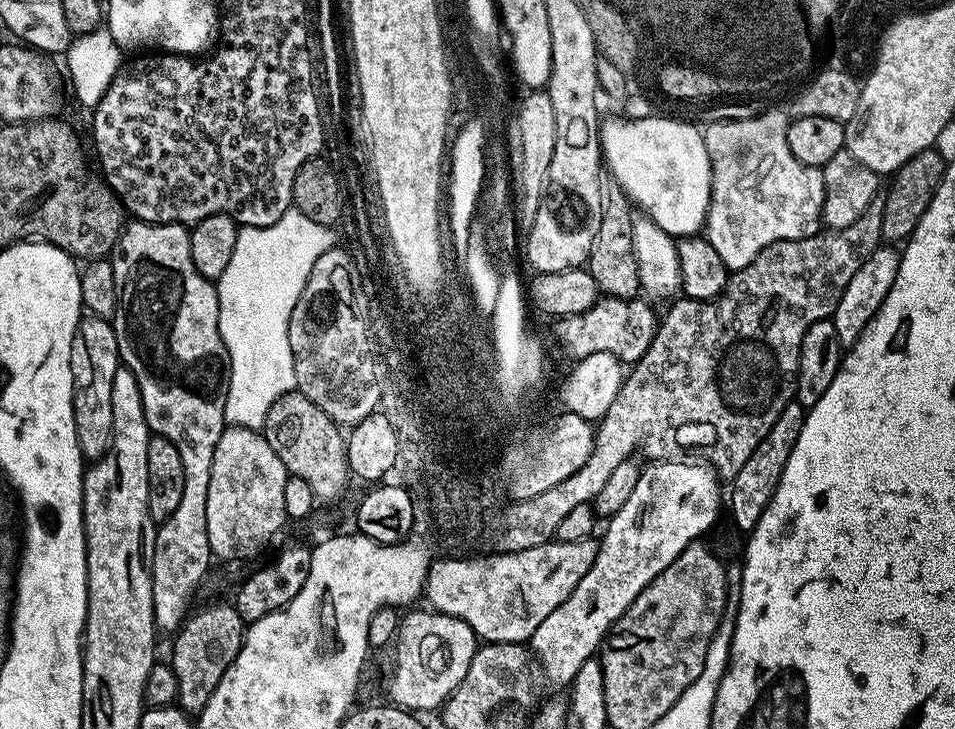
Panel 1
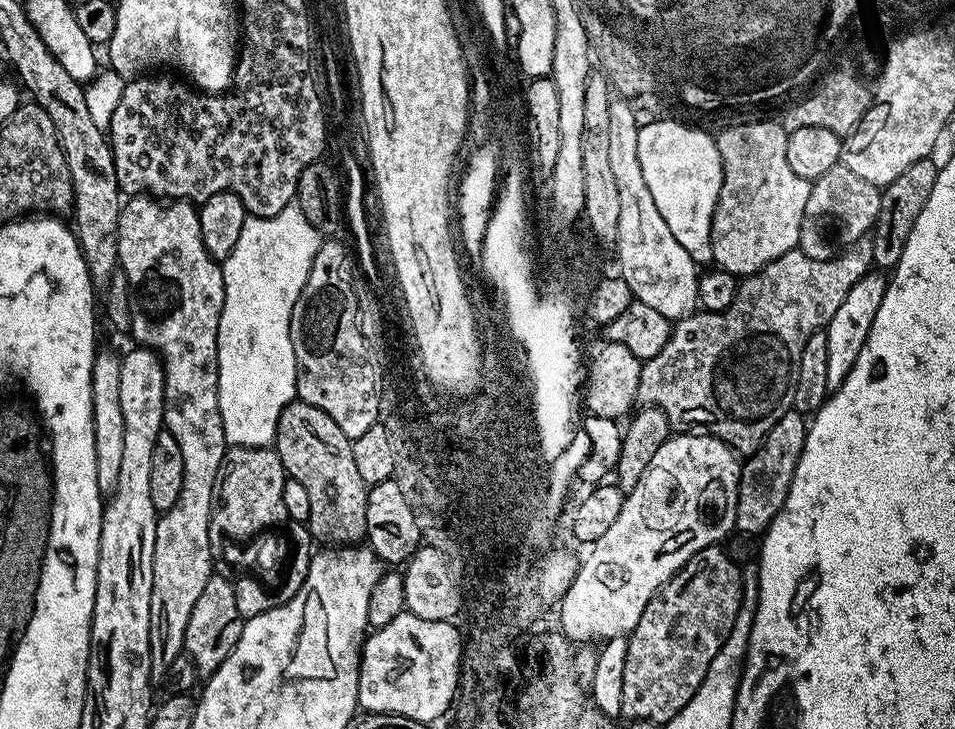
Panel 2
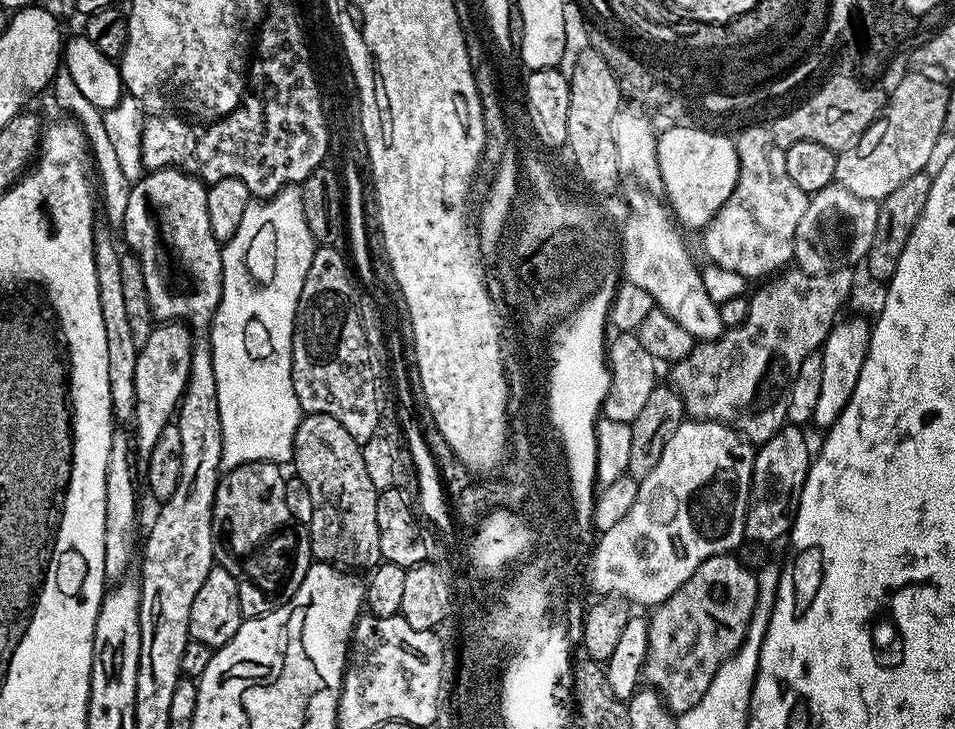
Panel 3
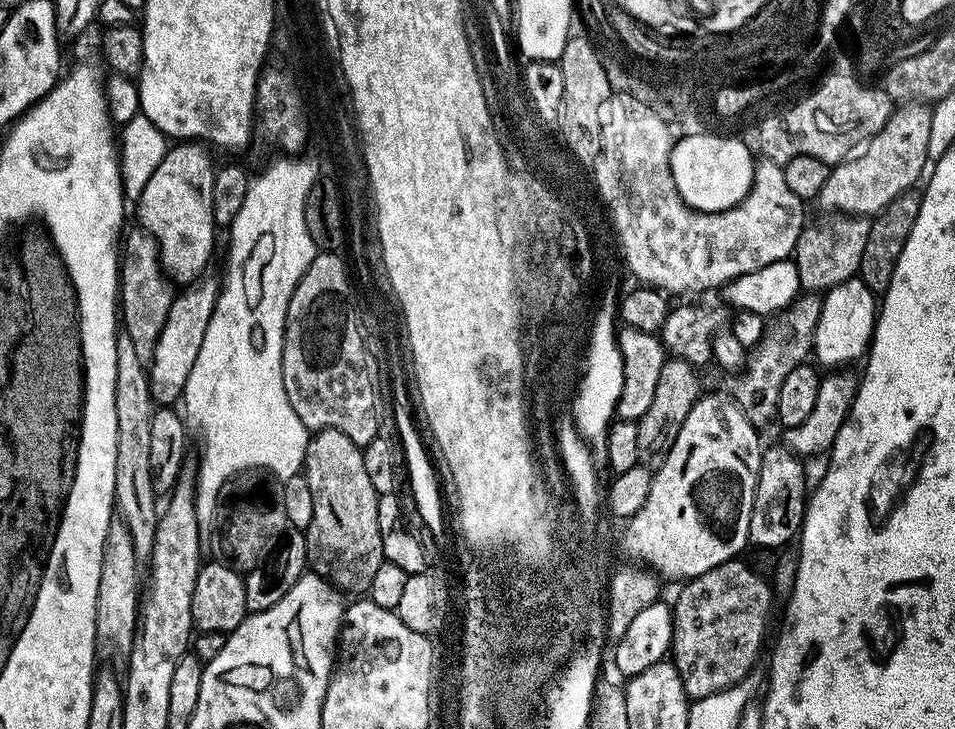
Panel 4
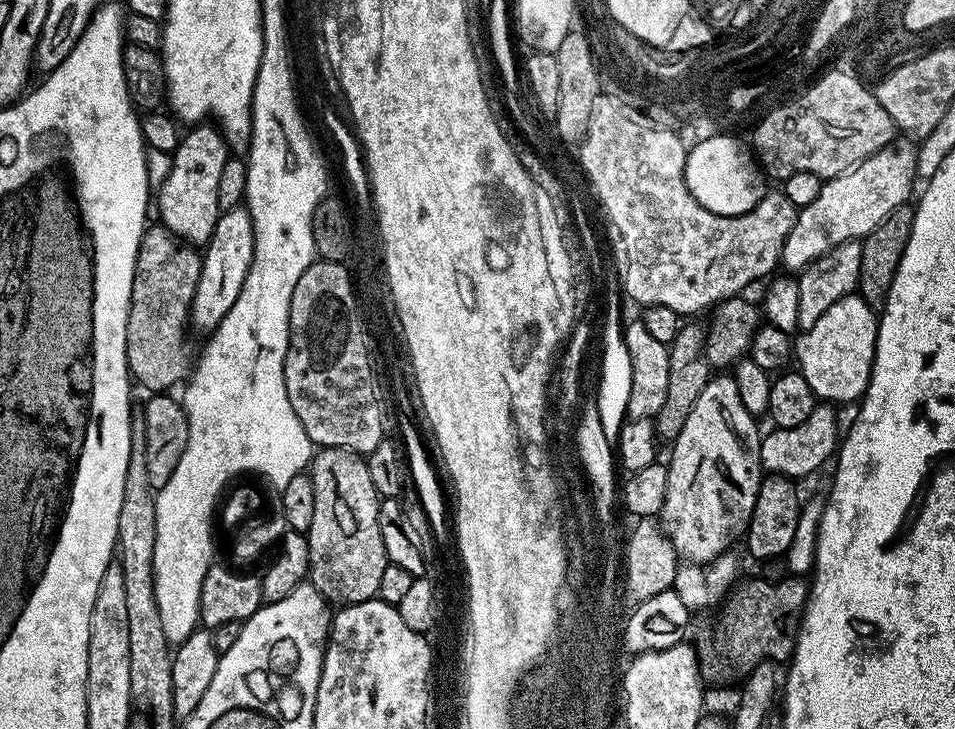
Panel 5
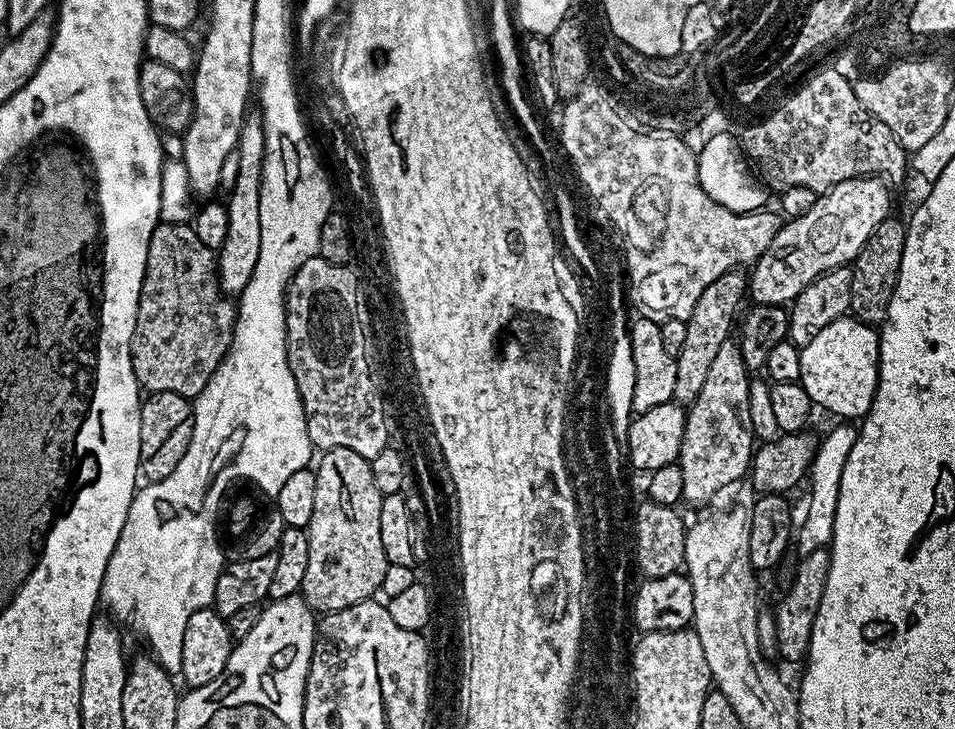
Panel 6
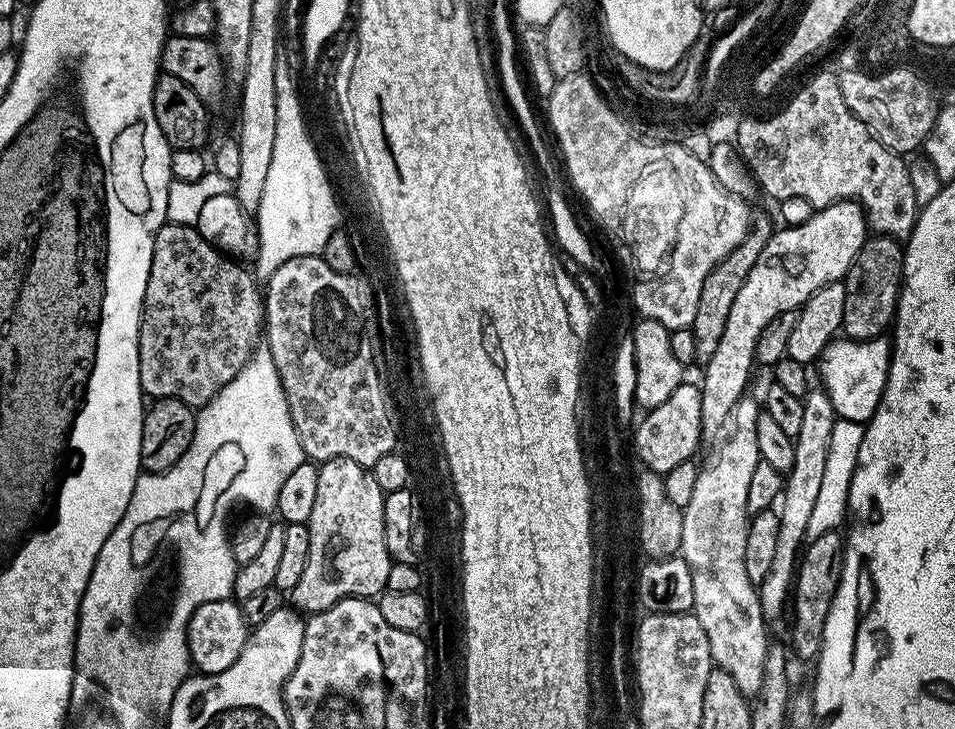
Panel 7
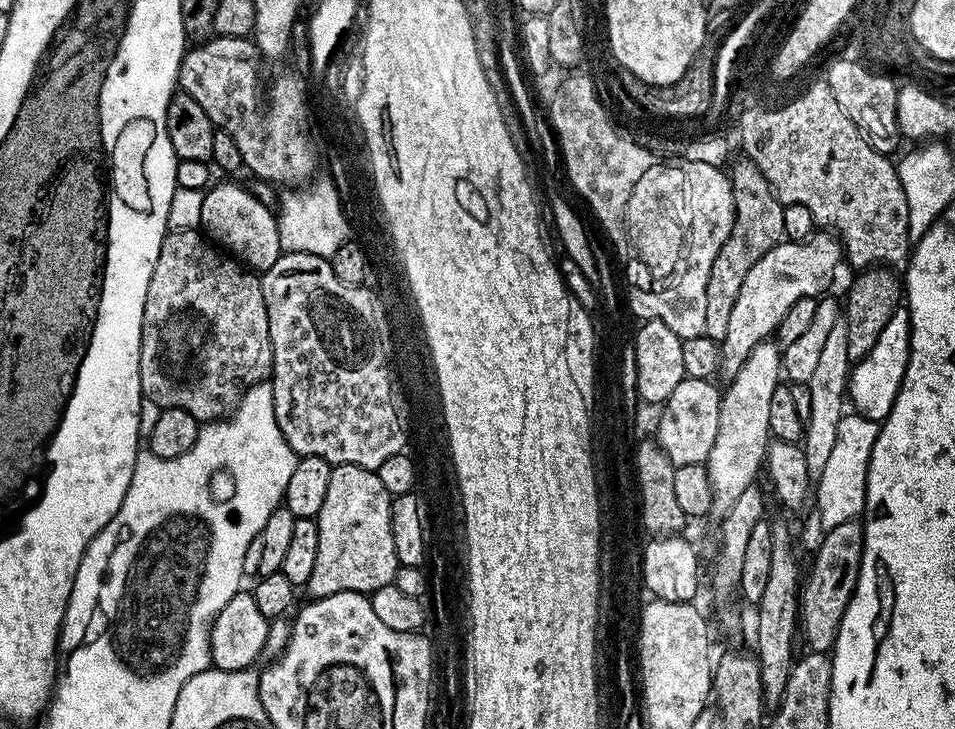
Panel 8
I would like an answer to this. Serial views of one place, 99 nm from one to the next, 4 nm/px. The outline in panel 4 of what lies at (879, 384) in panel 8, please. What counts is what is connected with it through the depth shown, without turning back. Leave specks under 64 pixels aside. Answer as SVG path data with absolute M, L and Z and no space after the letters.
M859 276L828 289L821 301L818 326L815 328L813 355L825 368L840 368L867 353L875 332L878 315L876 294Z

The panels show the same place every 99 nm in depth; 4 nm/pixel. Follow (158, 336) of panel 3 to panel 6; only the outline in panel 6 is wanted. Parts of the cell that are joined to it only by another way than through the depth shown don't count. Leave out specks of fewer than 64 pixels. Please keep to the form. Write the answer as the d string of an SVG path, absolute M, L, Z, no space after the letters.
M252 110L245 115L242 130L238 134L235 152L238 154L238 175L234 186L227 189L226 236L218 249L218 279L220 291L229 297L239 297L246 290L246 282L250 282L250 274L254 274L254 266L258 266L258 254L262 250L262 170L266 154L266 134L264 120L259 111Z

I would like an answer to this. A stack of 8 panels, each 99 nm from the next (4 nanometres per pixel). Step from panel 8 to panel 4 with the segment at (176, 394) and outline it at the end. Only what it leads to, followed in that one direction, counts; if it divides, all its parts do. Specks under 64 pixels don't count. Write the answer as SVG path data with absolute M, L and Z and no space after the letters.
M139 226L133 228L133 232L125 231L122 236L122 251L119 253L118 312L122 317L122 330L130 334L138 358L151 362L158 346L158 338L170 314L170 306L174 299L174 291L172 292L174 284L165 276L164 269L160 267L160 247L156 237L146 228Z

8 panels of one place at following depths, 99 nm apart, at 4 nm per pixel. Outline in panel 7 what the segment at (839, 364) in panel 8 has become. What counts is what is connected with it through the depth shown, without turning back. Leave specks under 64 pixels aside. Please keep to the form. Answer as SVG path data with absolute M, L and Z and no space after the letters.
M813 387L802 399L802 426L794 437L794 464L786 473L784 491L778 500L778 543L770 570L758 585L762 614L768 622L782 619L784 612L786 616L790 593L794 588L794 577L798 571L798 557L806 544L806 525L818 502L818 490L822 486L822 477L826 474L826 457L830 455L830 438L838 419L834 405L830 402L830 394L823 387Z

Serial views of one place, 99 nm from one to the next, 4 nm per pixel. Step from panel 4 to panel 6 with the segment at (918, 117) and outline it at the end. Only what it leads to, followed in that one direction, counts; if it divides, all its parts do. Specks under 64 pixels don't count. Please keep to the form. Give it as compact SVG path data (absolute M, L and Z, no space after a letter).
M859 176L846 182L838 182L831 190L817 195L814 206L806 210L806 214L793 216L787 222L781 223L778 234L774 234L774 242L766 246L766 250L756 259L750 268L750 296L756 304L787 305L798 298L810 282L832 268L842 268L851 265L856 256L866 246L866 238L874 234L874 226L889 219L892 208L892 196L889 185L878 176Z

